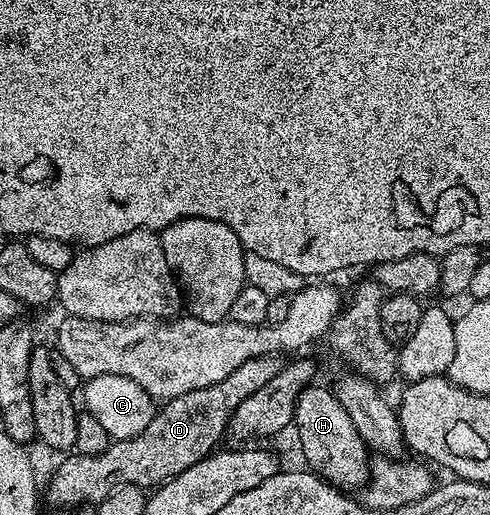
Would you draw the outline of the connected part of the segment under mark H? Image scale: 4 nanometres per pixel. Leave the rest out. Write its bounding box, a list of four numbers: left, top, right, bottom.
[292,385,371,492]

